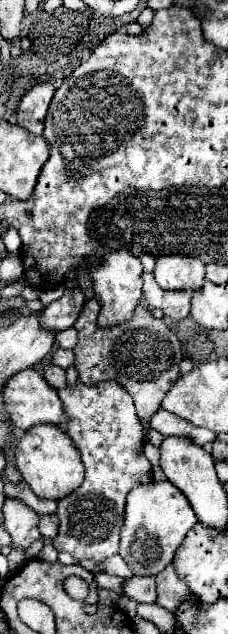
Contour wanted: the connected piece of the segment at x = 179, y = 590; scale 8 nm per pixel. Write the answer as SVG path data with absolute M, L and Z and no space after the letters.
M173 563L167 565L161 573L155 575L157 579L157 605L173 611L191 591L189 585L177 575Z

